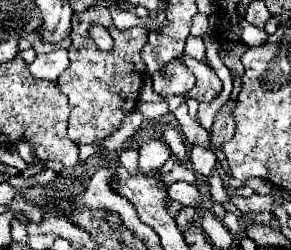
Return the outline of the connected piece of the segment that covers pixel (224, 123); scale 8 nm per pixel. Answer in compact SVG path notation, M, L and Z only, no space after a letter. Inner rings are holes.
M227 100L221 110L215 114L215 122L213 122L213 132L211 132L211 144L213 148L219 148L221 140L229 140L233 136L233 128L235 128L235 100Z

